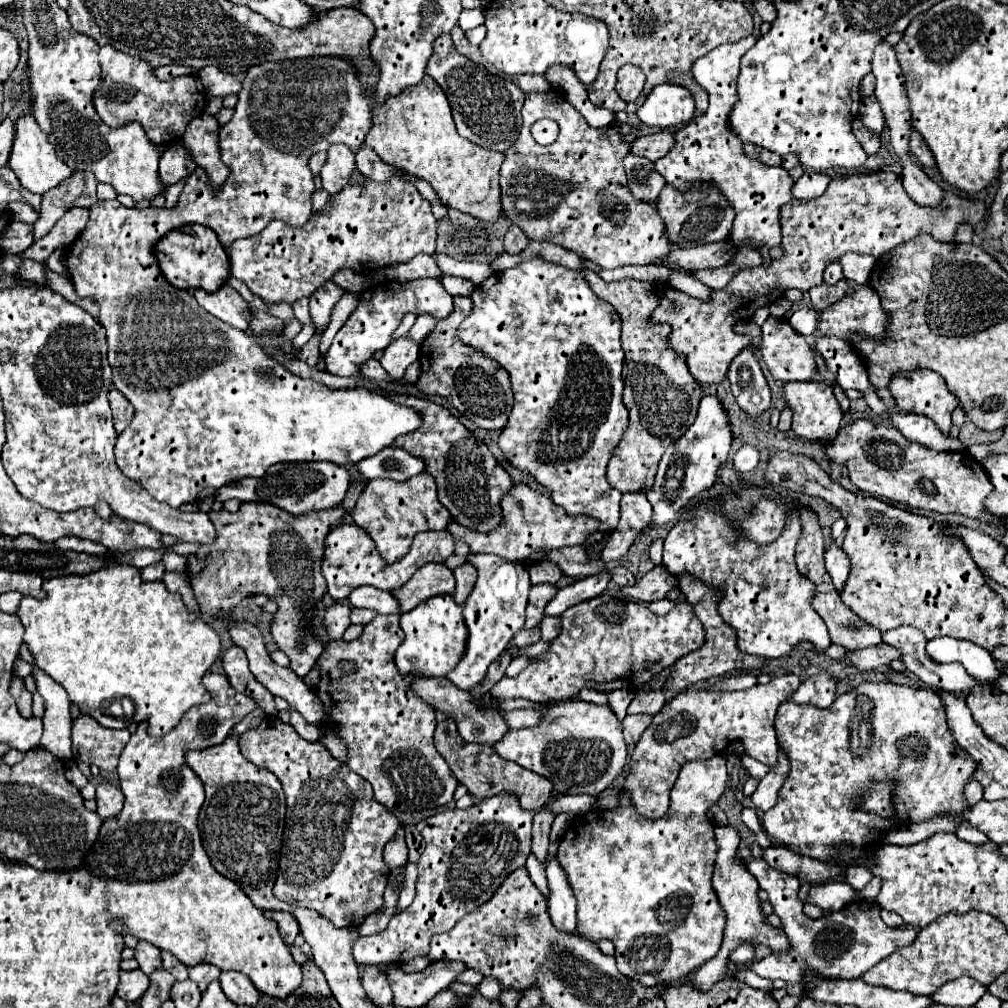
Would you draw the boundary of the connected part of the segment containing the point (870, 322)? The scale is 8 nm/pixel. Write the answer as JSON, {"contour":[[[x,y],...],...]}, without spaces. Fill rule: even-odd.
{"contour":[[[869,285],[857,287],[819,315],[821,335],[835,335],[843,341],[849,341],[853,331],[881,339],[885,335],[885,325],[887,315]]]}

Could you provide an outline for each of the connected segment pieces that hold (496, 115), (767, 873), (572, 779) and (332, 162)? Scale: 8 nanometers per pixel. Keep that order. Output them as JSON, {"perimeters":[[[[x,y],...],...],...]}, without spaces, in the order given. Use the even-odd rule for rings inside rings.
{"perimeters":[[[[443,35],[435,41],[435,55],[431,55],[431,61],[427,63],[427,75],[435,79],[445,91],[453,109],[457,133],[461,137],[483,149],[501,153],[505,153],[517,141],[523,123],[521,107],[525,101],[525,93],[517,87],[517,83],[507,77],[489,73],[483,65],[477,65],[457,53],[449,35]]],[[[753,859],[747,865],[749,873],[759,881],[759,887],[769,893],[769,901],[775,907],[775,913],[781,917],[783,931],[789,935],[791,951],[789,953],[771,953],[763,957],[759,963],[753,963],[749,969],[757,973],[759,977],[770,979],[785,979],[787,983],[799,983],[801,971],[805,967],[817,971],[825,977],[839,977],[839,979],[857,979],[861,977],[869,967],[879,963],[883,957],[891,955],[899,945],[909,945],[917,931],[905,931],[905,929],[891,929],[883,923],[879,917],[879,905],[873,901],[853,901],[851,905],[843,907],[837,913],[831,913],[829,917],[811,919],[803,913],[803,903],[797,897],[799,891],[799,879],[775,871],[767,865],[763,859]]],[[[561,699],[559,707],[543,709],[543,725],[511,729],[495,747],[497,755],[515,761],[553,781],[555,793],[599,795],[623,771],[627,747],[623,727],[609,705],[595,705],[577,699]]],[[[331,145],[327,151],[327,163],[321,169],[323,189],[313,193],[313,209],[321,211],[329,203],[329,195],[339,193],[355,169],[355,153],[347,145]]]]}

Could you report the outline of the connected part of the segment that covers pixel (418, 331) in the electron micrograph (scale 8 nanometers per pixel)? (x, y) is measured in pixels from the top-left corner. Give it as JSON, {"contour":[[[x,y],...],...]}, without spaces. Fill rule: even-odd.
{"contour":[[[417,315],[417,321],[415,321],[415,325],[411,327],[409,337],[411,337],[413,341],[421,343],[421,341],[435,329],[435,325],[437,325],[435,317],[431,317],[431,315]]]}

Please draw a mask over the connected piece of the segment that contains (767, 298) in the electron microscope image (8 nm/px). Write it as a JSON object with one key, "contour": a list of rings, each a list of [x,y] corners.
{"contour":[[[879,171],[833,177],[821,197],[811,201],[793,199],[781,207],[779,217],[783,231],[781,245],[785,249],[785,255],[771,261],[769,267],[759,265],[739,271],[727,285],[727,289],[713,291],[713,305],[701,303],[685,293],[671,289],[669,285],[659,285],[657,289],[661,305],[653,313],[653,321],[671,325],[671,349],[685,355],[691,375],[701,385],[721,383],[733,357],[749,345],[751,337],[739,337],[733,331],[733,325],[737,321],[751,319],[757,307],[771,303],[785,289],[797,287],[801,291],[807,291],[813,285],[821,285],[823,269],[849,251],[879,257],[895,245],[911,241],[919,233],[929,233],[937,241],[953,241],[959,223],[967,221],[971,225],[977,225],[979,221],[983,221],[985,203],[963,199],[953,191],[945,191],[939,205],[923,207],[907,195],[899,175],[891,171]]]}

